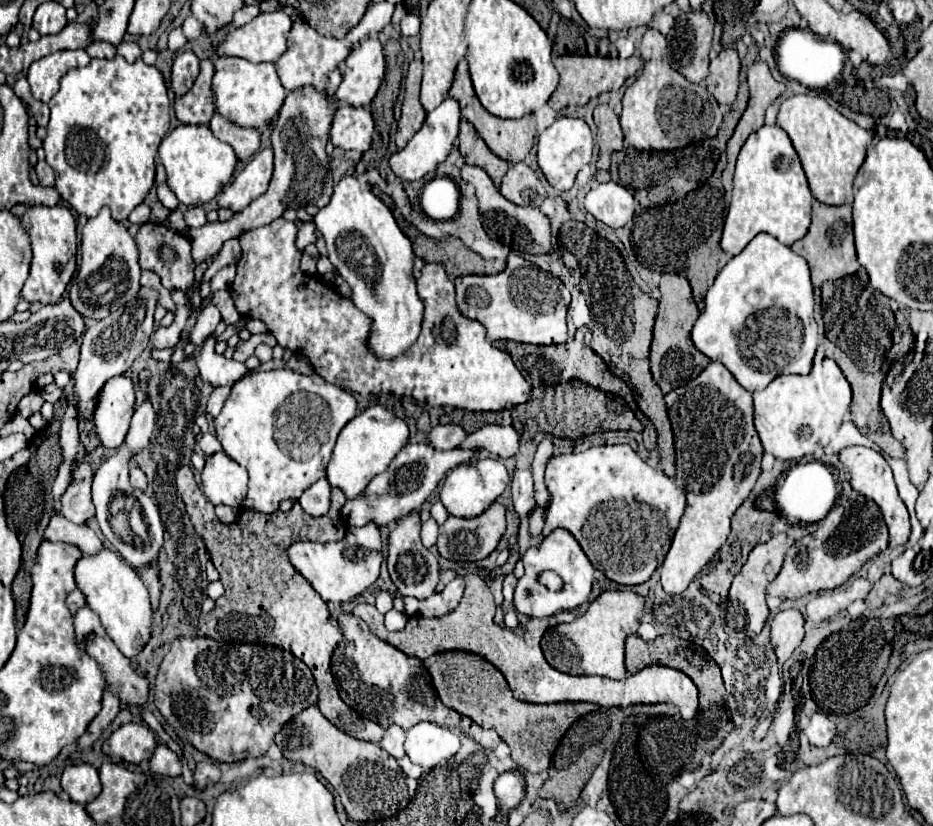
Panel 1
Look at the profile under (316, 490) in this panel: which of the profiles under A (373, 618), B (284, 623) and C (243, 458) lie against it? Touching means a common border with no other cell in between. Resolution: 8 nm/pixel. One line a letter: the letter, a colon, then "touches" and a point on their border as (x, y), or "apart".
A: apart
B: touches (312, 514)
C: touches (309, 486)

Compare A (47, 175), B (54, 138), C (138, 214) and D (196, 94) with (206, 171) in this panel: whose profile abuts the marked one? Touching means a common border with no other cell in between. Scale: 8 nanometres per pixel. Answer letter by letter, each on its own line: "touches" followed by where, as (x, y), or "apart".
A: apart
B: touches (159, 145)
C: apart
D: touches (195, 124)

